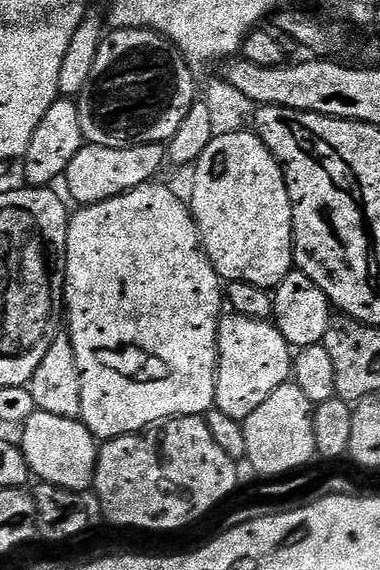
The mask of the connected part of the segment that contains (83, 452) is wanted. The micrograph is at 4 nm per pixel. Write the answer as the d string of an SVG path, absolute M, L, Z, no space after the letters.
M37 411L22 425L21 433L21 448L27 466L40 482L76 491L92 488L100 446L82 420Z

